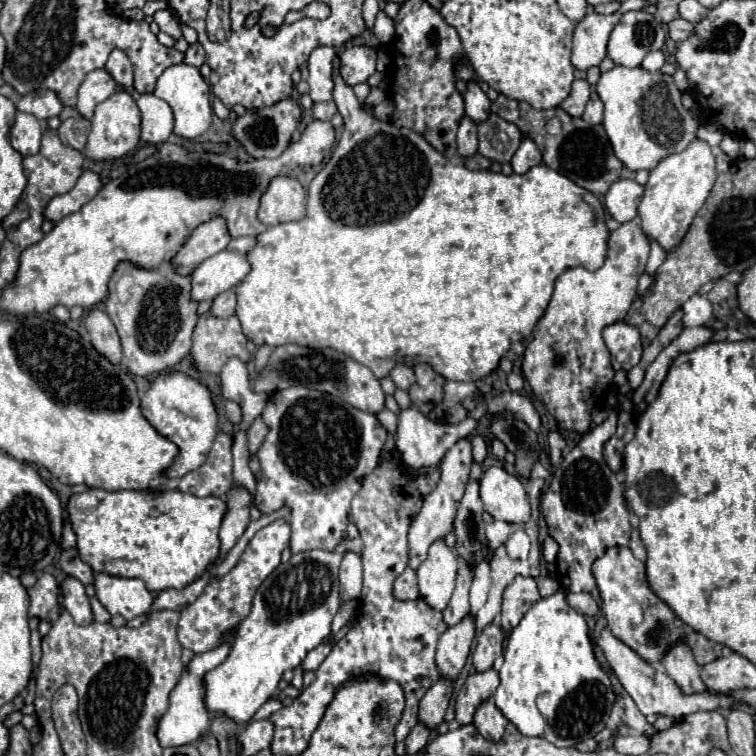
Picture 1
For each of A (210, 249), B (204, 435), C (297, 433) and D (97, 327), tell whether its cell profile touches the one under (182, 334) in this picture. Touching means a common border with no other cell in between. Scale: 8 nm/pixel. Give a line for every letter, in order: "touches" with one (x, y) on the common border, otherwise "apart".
A: touches (176, 272)
B: touches (161, 373)
C: apart
D: touches (117, 333)

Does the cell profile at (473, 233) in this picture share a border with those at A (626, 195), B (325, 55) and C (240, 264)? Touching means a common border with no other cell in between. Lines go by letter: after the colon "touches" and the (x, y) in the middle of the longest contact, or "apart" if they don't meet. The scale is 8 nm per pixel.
A: touches (603, 205)
B: touches (333, 79)
C: touches (247, 273)

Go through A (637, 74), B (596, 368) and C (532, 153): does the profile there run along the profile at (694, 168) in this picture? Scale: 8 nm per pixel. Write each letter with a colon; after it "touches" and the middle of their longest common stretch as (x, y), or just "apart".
A: touches (673, 153)
B: touches (642, 228)
C: apart

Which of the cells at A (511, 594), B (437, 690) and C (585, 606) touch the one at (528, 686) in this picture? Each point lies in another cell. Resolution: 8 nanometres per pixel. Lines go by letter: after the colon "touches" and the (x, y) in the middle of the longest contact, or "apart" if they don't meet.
A: touches (523, 616)
B: apart
C: touches (573, 607)

